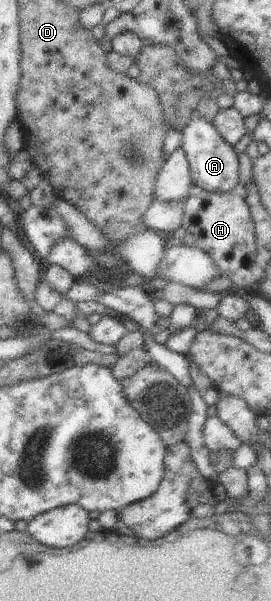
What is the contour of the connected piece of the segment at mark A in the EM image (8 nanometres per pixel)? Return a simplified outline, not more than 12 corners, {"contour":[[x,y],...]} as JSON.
{"contour":[[196,113],[181,134],[200,190],[230,192],[239,155]]}

